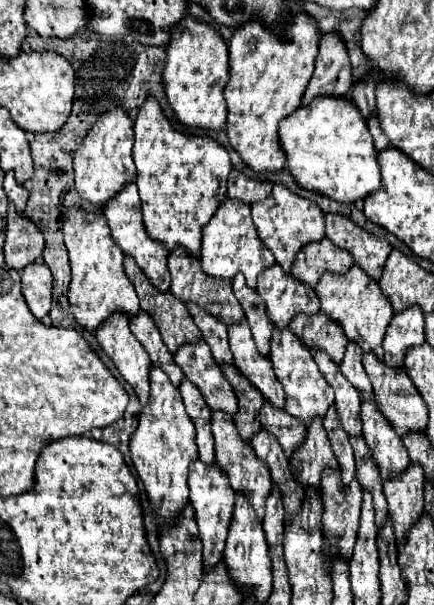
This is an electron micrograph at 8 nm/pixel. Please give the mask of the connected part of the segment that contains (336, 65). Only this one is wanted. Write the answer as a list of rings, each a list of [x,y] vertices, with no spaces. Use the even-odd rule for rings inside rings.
[[[325,34],[319,42],[315,72],[307,84],[303,104],[309,104],[315,96],[347,96],[351,86],[353,74],[349,54],[345,54],[345,42],[337,34]]]

